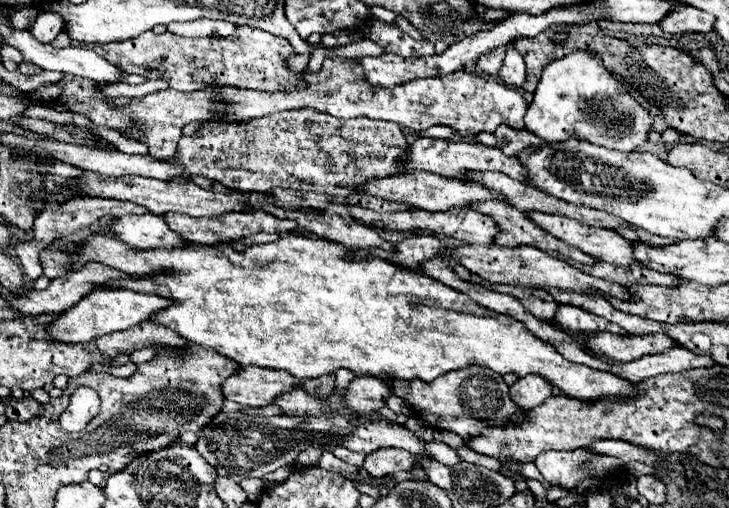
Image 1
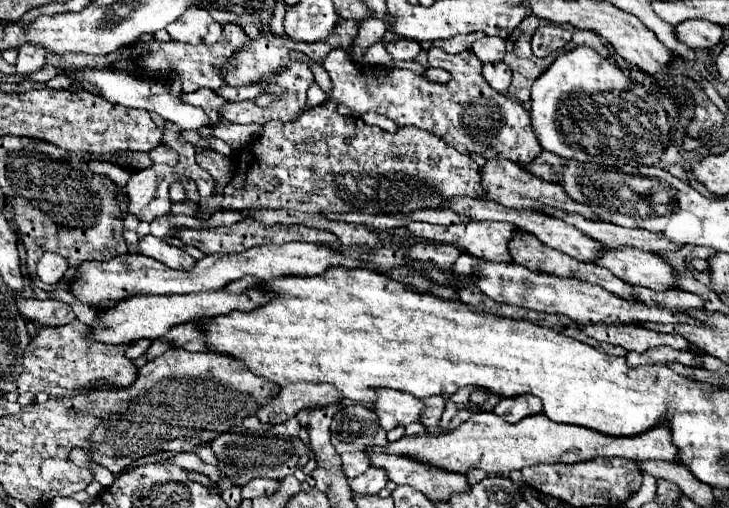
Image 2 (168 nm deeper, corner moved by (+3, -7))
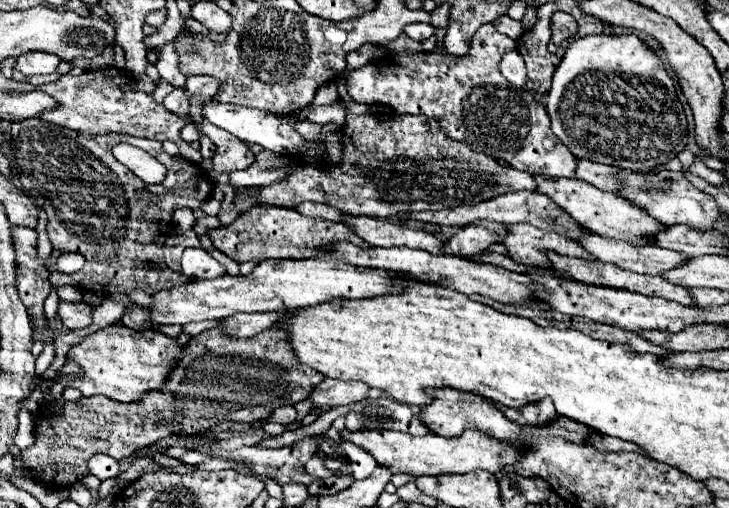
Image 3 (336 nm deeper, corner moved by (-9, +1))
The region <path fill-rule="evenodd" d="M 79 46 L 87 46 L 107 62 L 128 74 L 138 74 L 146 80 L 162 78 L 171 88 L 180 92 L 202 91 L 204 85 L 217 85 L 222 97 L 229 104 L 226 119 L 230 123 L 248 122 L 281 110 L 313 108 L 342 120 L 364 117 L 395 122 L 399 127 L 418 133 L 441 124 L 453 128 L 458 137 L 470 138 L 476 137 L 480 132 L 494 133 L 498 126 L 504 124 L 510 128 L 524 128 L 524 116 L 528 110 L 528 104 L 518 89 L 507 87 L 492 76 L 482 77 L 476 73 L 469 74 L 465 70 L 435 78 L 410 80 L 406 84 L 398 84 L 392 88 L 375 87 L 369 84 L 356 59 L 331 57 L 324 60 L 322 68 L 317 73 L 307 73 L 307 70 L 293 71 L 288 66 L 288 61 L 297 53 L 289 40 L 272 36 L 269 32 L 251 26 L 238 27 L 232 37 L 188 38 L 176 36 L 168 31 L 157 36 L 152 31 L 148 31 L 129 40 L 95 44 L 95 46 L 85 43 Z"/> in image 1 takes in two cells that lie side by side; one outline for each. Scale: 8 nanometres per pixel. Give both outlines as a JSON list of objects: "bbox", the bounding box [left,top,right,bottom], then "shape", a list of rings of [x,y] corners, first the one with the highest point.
[{"bbox":[79,26,308,92],"shape":[[[251,26],[238,27],[232,37],[188,38],[168,31],[157,36],[148,31],[129,40],[79,46],[87,46],[128,74],[138,74],[146,80],[162,78],[180,92],[202,91],[204,85],[267,92],[294,92],[308,86],[304,79],[307,70],[293,71],[288,66],[289,58],[297,55],[289,40]]]},{"bbox":[219,57,528,138],"shape":[[[331,57],[324,60],[319,72],[307,73],[304,79],[307,81],[307,88],[294,92],[219,87],[219,92],[229,104],[226,119],[230,123],[248,122],[281,110],[313,108],[342,120],[364,117],[395,122],[399,127],[418,133],[441,124],[453,128],[458,137],[470,138],[476,137],[480,132],[494,133],[498,126],[504,124],[510,128],[524,128],[524,116],[528,110],[528,104],[518,89],[507,87],[492,76],[482,77],[476,73],[469,74],[465,70],[383,88],[367,82],[356,59]]]}]

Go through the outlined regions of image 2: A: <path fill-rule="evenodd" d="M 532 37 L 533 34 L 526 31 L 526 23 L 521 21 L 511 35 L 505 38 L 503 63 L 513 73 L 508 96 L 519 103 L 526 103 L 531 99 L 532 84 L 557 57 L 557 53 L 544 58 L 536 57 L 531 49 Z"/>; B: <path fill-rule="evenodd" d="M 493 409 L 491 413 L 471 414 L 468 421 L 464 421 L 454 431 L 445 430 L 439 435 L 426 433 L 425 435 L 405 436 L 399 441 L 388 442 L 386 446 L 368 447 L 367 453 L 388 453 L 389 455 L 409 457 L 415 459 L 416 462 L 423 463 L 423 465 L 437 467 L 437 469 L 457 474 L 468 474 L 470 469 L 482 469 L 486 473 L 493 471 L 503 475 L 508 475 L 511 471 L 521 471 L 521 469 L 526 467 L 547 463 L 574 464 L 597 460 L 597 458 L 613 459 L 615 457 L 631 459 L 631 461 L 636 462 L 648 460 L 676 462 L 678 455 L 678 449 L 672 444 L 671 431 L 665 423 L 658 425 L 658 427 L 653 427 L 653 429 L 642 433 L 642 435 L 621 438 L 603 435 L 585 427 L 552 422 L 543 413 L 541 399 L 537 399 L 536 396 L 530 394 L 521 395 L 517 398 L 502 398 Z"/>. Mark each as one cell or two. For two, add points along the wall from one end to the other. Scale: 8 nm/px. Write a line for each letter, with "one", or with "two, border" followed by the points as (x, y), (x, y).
A: one
B: two, border (493, 411), (508, 422), (517, 422), (521, 418), (537, 412), (542, 413)

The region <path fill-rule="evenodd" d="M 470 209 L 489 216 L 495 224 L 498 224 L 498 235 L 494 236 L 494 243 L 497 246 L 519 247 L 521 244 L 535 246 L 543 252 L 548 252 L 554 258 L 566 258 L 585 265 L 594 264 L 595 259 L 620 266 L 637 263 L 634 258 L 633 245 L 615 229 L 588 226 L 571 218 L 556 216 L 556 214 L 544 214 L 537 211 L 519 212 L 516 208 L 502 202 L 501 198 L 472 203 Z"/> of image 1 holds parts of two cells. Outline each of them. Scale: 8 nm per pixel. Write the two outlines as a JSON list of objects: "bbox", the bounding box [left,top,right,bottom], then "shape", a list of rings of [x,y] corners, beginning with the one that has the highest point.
[{"bbox":[470,198,595,265],"shape":[[[501,198],[472,203],[470,209],[489,216],[495,224],[498,224],[498,235],[494,236],[494,243],[497,246],[519,247],[519,245],[524,244],[527,246],[535,246],[535,248],[539,248],[539,250],[543,250],[543,252],[548,252],[554,258],[566,258],[575,261],[575,263],[585,265],[591,265],[595,262],[592,256],[588,256],[585,252],[579,251],[579,248],[575,248],[575,246],[571,246],[539,228],[538,225],[535,225],[535,223],[528,218],[526,213],[519,212],[516,208],[508,206],[508,204],[502,202]]]},{"bbox":[526,211,637,266],"shape":[[[537,211],[527,212],[526,215],[535,225],[545,230],[545,232],[555,236],[555,238],[559,238],[559,240],[563,240],[563,242],[571,246],[575,246],[575,248],[579,248],[579,251],[585,252],[588,256],[592,256],[593,259],[603,260],[620,266],[637,263],[637,260],[634,258],[633,245],[631,245],[629,240],[626,240],[616,232],[615,229],[588,226],[571,218],[556,216],[556,214],[539,213]]]}]

